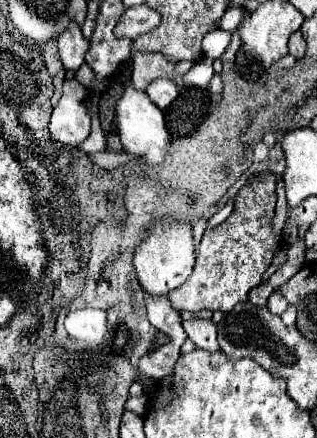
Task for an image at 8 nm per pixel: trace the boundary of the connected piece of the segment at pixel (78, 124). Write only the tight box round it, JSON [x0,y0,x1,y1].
[50,80,90,148]

